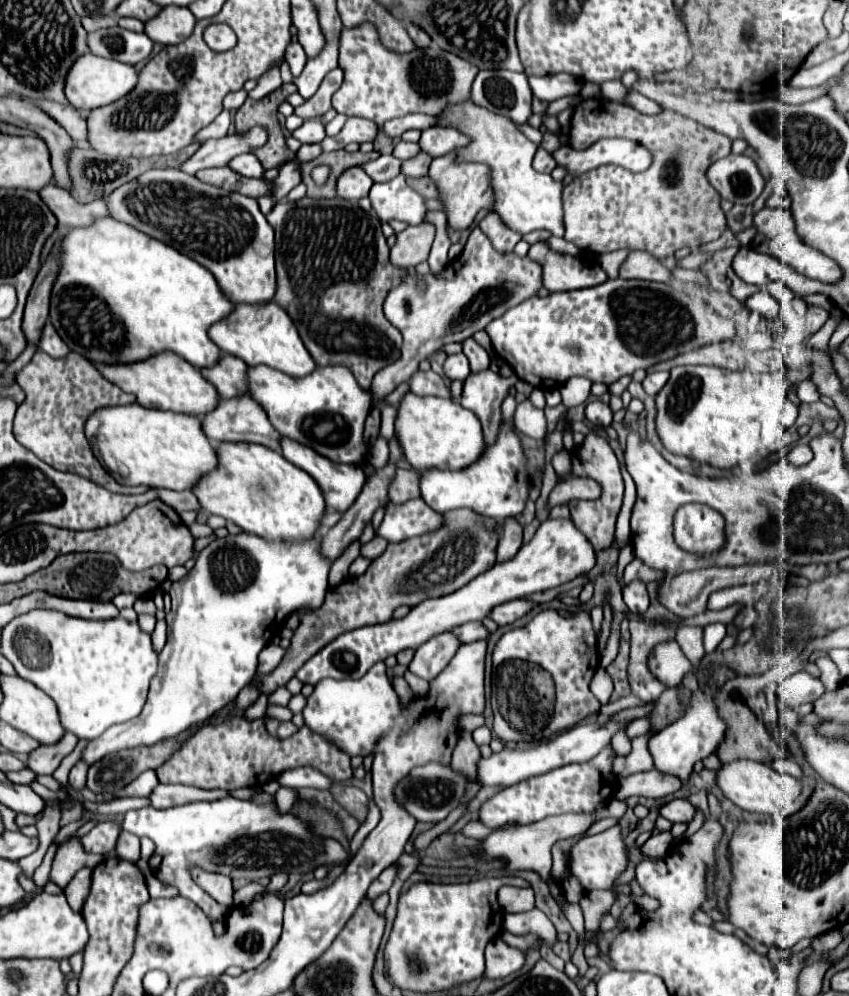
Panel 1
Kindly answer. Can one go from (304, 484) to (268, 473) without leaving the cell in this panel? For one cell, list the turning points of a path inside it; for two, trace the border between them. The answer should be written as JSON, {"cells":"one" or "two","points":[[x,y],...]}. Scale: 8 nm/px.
{"cells":"one","points":[[285,482]]}

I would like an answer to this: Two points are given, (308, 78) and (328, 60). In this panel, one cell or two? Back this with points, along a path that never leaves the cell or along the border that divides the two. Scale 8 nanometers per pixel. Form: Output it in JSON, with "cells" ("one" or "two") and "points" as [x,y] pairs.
{"cells":"one","points":[[319,71]]}

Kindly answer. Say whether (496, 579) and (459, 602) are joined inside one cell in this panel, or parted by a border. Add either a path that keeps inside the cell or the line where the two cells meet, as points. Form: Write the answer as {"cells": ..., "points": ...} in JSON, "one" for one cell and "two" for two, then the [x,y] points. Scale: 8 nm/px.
{"cells":"one","points":[[478,588]]}

